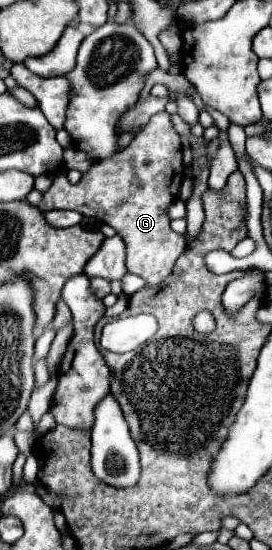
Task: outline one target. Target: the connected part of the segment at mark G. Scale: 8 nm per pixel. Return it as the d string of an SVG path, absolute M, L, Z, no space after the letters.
M157 113L147 123L147 127L135 135L135 139L123 151L115 153L109 159L93 163L93 167L83 173L77 185L71 185L67 179L67 171L59 171L53 179L53 185L43 193L41 203L37 205L41 211L51 209L73 209L83 213L85 217L95 217L101 223L111 225L117 235L123 237L127 245L127 269L133 275L143 277L149 285L159 285L173 269L177 257L185 251L186 239L183 235L173 233L169 227L171 219L167 215L169 205L175 201L179 193L179 183L183 181L183 153L181 153L181 137L173 129L169 113Z

